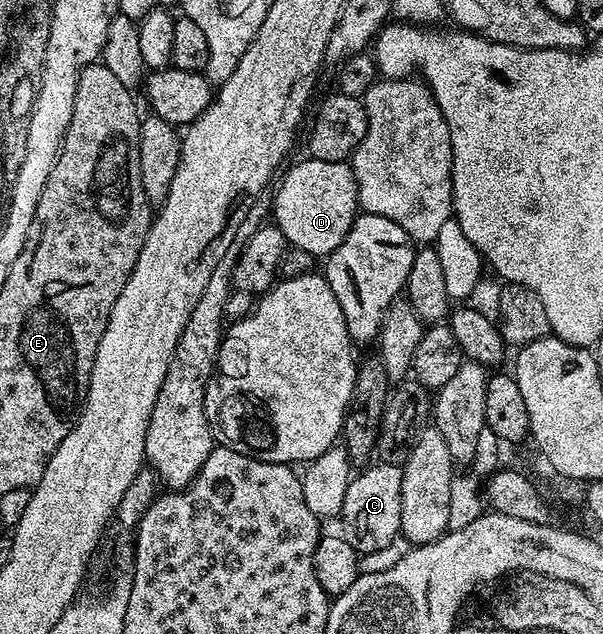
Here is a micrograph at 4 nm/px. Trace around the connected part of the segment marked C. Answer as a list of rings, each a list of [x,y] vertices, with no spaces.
[[[375,462],[364,467],[360,472],[363,472],[360,476],[358,473],[351,477],[349,490],[345,490],[345,500],[339,511],[338,519],[343,520],[342,537],[359,554],[366,554],[385,550],[385,546],[400,539],[403,470],[399,464]]]

